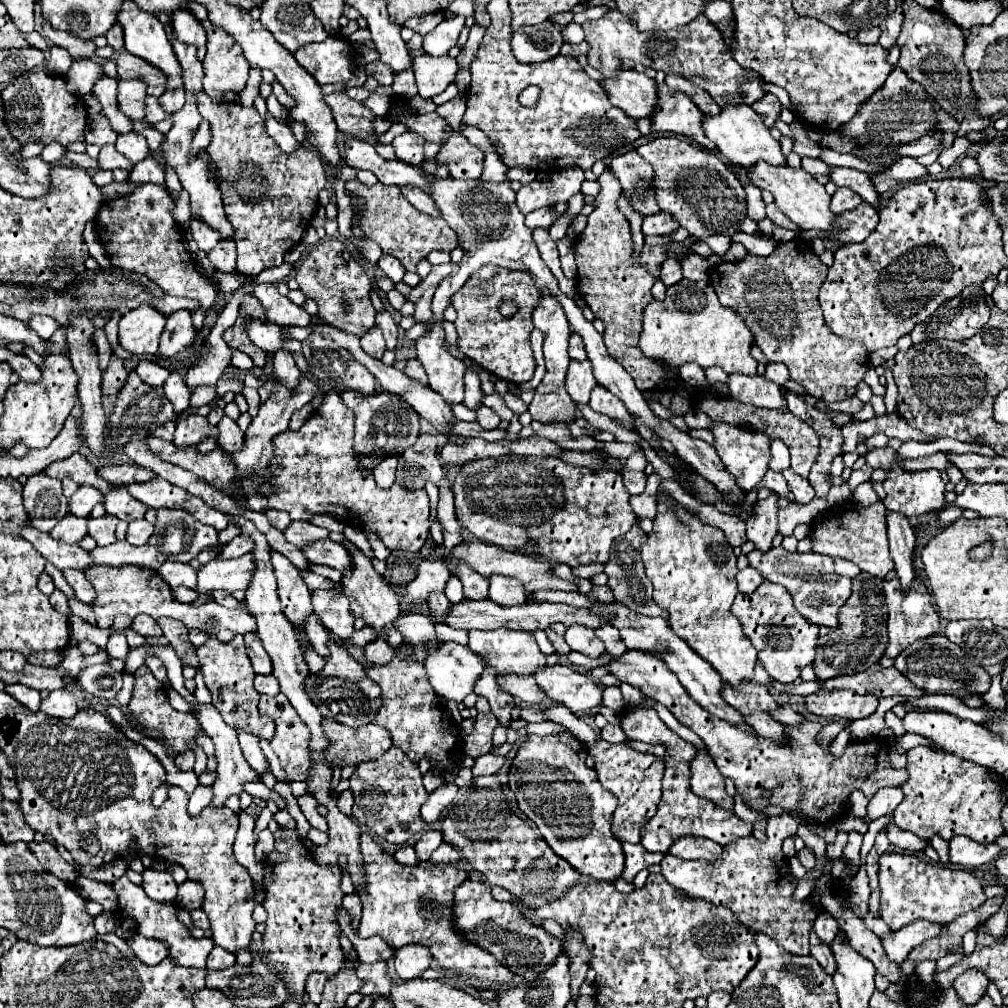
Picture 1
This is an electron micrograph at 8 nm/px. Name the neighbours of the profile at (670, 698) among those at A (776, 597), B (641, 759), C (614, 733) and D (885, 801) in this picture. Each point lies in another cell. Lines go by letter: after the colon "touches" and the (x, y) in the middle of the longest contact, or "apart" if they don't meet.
A: apart
B: apart
C: apart
D: touches (884, 787)

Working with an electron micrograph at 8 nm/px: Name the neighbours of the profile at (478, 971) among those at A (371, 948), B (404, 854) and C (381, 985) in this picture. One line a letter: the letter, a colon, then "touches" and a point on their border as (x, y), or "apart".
A: touches (377, 935)
B: touches (401, 862)
C: apart

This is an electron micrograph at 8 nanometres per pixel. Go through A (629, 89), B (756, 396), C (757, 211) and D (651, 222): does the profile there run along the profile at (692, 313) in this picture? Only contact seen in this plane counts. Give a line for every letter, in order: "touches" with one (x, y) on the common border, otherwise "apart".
A: apart
B: touches (743, 374)
C: apart
D: apart

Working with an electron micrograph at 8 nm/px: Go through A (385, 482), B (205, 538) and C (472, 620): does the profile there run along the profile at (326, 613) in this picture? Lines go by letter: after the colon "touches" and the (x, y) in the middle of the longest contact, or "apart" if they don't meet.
A: apart
B: apart
C: apart

